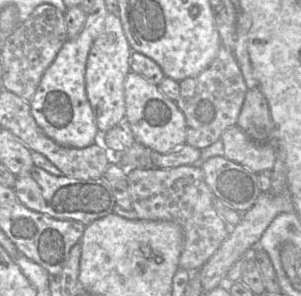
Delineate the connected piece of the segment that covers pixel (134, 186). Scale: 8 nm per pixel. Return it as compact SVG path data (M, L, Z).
M182 165L176 168L153 168L149 170L134 169L127 173L128 192L132 210L140 220L173 221L177 223L184 236L179 269L198 271L226 240L231 227L222 219L214 207L212 191L205 182L200 165Z

